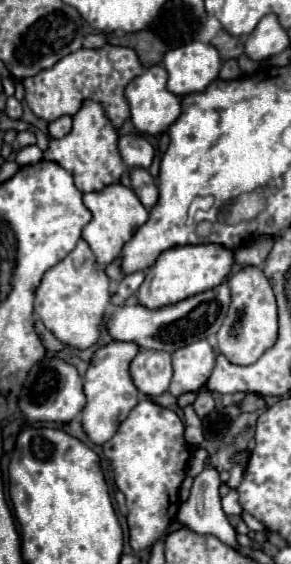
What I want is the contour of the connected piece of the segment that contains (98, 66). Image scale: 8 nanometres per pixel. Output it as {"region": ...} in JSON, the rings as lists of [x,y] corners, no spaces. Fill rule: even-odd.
{"region":[[[104,45],[100,49],[78,49],[64,59],[60,59],[52,69],[44,69],[38,75],[24,79],[26,103],[32,113],[48,123],[56,121],[62,115],[74,117],[80,111],[84,101],[96,101],[102,105],[104,115],[118,131],[122,123],[130,117],[130,107],[124,99],[124,87],[142,73],[142,65],[134,49]]]}

